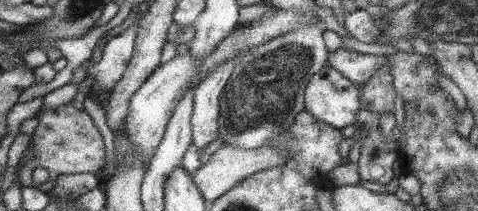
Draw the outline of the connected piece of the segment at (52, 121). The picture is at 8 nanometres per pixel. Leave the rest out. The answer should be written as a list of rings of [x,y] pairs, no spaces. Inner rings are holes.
[[[72,103],[65,104],[64,106],[57,106],[56,108],[45,108],[44,106],[36,114],[36,118],[39,120],[39,125],[36,127],[36,130],[33,132],[32,140],[28,148],[35,148],[36,152],[34,157],[28,161],[25,165],[22,165],[20,171],[19,182],[24,187],[36,187],[38,190],[43,190],[46,193],[51,192],[53,186],[55,185],[56,179],[63,174],[76,174],[89,172],[96,175],[96,172],[104,166],[104,142],[102,142],[102,136],[100,132],[96,130],[92,118],[88,116],[87,112],[80,112],[79,109],[76,109]],[[35,168],[44,168],[48,170],[48,180],[40,184],[35,183],[32,178],[32,171]]]

